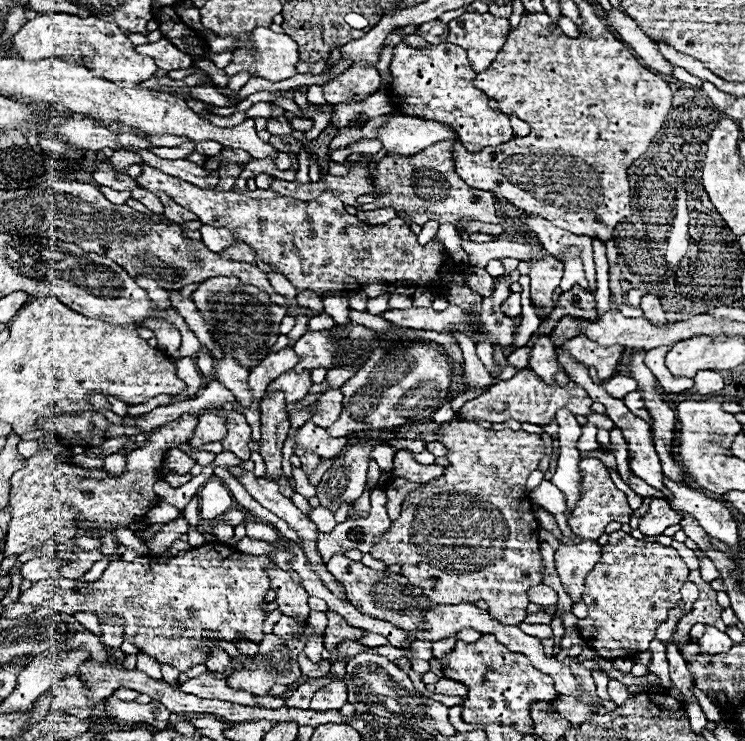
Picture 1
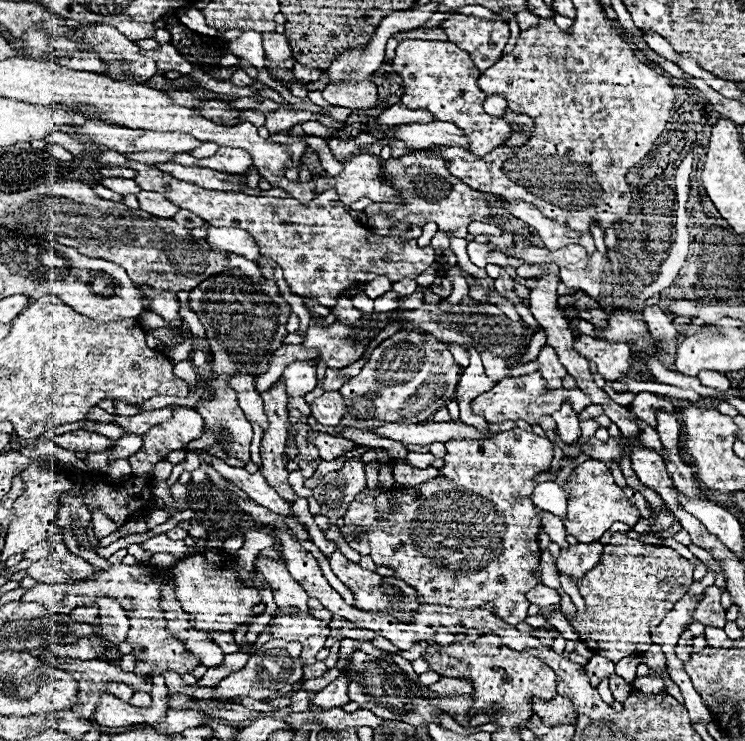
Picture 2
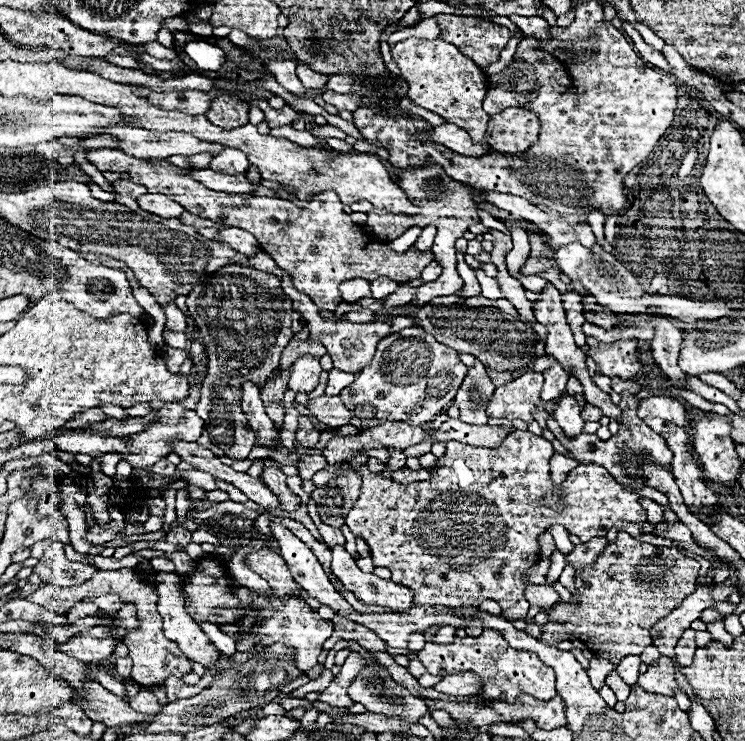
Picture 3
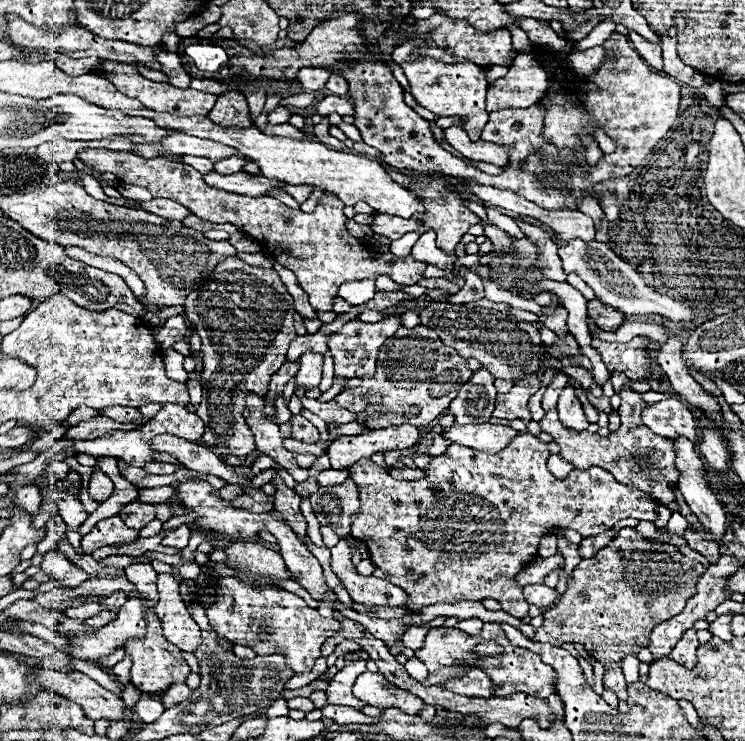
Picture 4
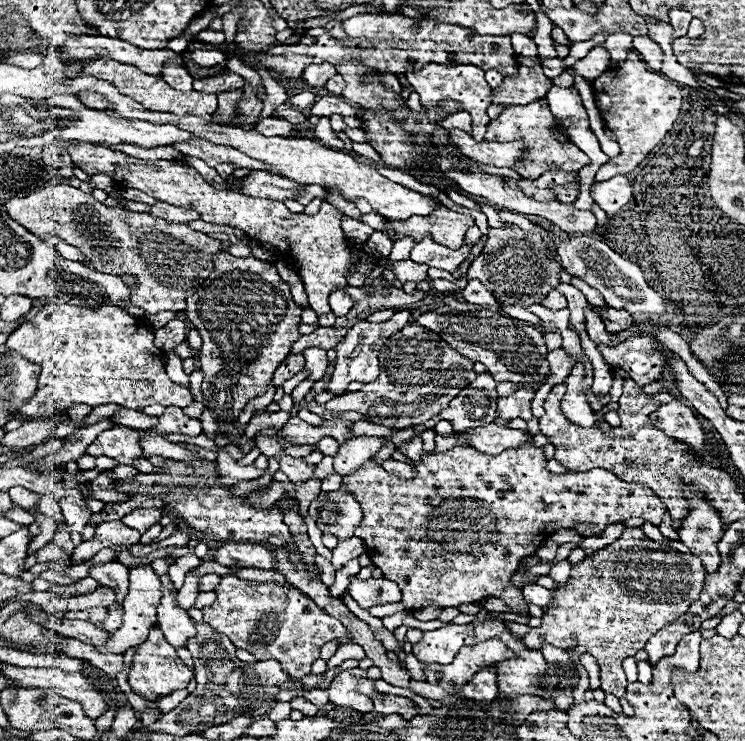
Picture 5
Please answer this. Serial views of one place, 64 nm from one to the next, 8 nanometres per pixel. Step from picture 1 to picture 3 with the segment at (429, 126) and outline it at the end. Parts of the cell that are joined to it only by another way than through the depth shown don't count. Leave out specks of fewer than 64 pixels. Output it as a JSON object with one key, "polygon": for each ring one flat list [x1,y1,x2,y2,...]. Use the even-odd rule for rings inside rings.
{"polygon":[[444,124,444,126,434,126,430,140,440,142,442,146,454,150,456,154,462,156,472,156,472,158,482,158,492,154,494,150,486,148,484,144,474,144,464,130,460,130,456,124]]}

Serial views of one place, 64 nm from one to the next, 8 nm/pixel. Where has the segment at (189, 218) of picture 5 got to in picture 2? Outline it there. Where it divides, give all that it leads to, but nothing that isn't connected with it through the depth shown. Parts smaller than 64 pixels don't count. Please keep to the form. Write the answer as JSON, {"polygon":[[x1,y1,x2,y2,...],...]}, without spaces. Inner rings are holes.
{"polygon":[[142,190,140,194,136,194,136,198,138,198,142,210,146,210,152,216,158,216,158,218,172,218,180,210,180,206,172,204,168,198,164,198,158,192,146,192,146,190]]}

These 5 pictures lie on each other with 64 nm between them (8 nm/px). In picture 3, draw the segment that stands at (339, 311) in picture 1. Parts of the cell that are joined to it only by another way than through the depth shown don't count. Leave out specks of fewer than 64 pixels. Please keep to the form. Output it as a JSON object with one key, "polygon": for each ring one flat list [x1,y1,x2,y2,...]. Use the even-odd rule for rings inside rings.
{"polygon":[[360,308,360,310,352,310,348,314,344,314,348,322,358,322,358,324,364,324,364,322,374,322,374,312,372,310,366,310,366,308]]}

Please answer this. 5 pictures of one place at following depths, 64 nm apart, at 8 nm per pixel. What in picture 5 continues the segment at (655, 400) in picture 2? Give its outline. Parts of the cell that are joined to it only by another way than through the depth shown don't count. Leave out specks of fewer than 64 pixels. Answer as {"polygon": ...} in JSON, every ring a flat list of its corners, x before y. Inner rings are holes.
{"polygon":[[672,400,668,404,662,404,652,416,652,422,656,428,660,428,664,434,690,444,694,450,702,452,706,448,704,442,704,430,692,412,692,408,680,404,680,400]]}

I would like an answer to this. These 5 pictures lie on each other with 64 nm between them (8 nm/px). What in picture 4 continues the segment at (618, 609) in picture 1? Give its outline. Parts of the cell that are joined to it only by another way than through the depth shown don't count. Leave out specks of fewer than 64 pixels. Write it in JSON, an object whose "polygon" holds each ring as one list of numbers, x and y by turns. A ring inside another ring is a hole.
{"polygon":[[622,528,618,536,602,548,594,558,582,560,574,570,568,580,568,588,560,598,544,612,544,624,536,628,532,636,528,636,532,642,550,642,556,646,562,644,582,644,590,652,592,658,596,658,600,664,604,664,606,674,604,674,604,688,612,690,620,702,626,700,626,681,620,662,628,654,638,654,640,648,648,646,648,638,654,626,660,622,666,622,668,618,674,618,680,614,688,602,696,594,696,580,704,574,704,566,694,560,684,556,676,546,670,544,654,544,638,536,634,528]]}

